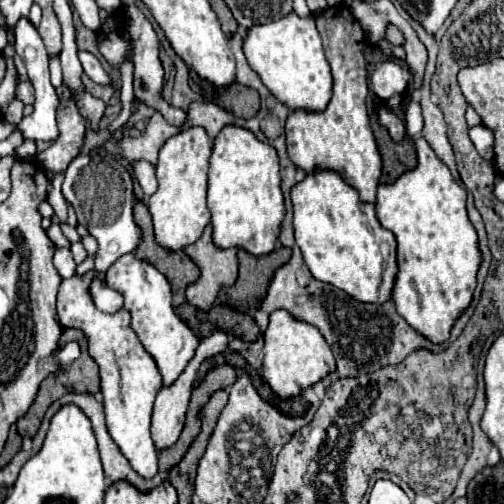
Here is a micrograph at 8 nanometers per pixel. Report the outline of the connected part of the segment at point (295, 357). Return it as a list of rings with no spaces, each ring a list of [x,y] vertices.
[[[277,310],[271,314],[271,322],[265,332],[263,352],[265,352],[265,360],[263,360],[261,376],[271,386],[273,394],[277,394],[281,400],[299,396],[303,390],[321,382],[331,372],[335,372],[333,352],[325,342],[325,338],[321,336],[321,332],[307,322],[295,320],[285,310]]]

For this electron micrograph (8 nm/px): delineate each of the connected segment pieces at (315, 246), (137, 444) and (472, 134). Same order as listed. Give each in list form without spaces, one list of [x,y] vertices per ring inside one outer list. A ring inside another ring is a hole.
[[[317,170],[305,176],[303,182],[299,182],[291,190],[293,205],[293,226],[295,226],[295,242],[303,252],[303,260],[307,268],[311,270],[313,278],[325,284],[331,284],[343,292],[347,292],[353,300],[363,304],[383,304],[391,298],[391,290],[397,276],[397,258],[395,258],[395,246],[391,244],[389,256],[383,258],[381,246],[373,232],[365,226],[365,216],[361,212],[361,200],[355,188],[351,188],[337,172],[333,170]]]
[[[95,272],[85,276],[73,276],[61,282],[57,294],[57,314],[65,328],[83,330],[89,356],[97,362],[101,374],[101,394],[107,418],[107,430],[113,442],[119,446],[121,454],[129,460],[129,466],[143,476],[145,480],[157,474],[157,448],[151,440],[151,412],[155,394],[161,390],[161,374],[155,366],[155,360],[145,352],[137,334],[131,328],[131,316],[125,308],[115,314],[105,314],[95,308],[89,296],[89,284]]]
[[[479,124],[479,126],[469,130],[469,138],[483,158],[493,156],[493,134],[491,134],[491,130],[487,130],[483,124]]]

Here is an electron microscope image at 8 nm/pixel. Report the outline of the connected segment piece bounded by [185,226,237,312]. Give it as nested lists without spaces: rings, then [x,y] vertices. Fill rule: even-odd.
[[[211,226],[203,236],[185,248],[185,254],[199,266],[201,276],[187,288],[187,302],[197,310],[211,310],[215,298],[223,286],[231,286],[237,280],[237,250],[221,250],[211,240]]]

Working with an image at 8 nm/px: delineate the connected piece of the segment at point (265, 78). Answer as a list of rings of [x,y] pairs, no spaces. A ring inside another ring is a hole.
[[[289,14],[281,20],[253,26],[245,36],[243,50],[249,66],[259,74],[267,90],[271,90],[271,94],[291,112],[323,112],[327,108],[331,100],[333,78],[313,16],[299,18],[297,14]]]

